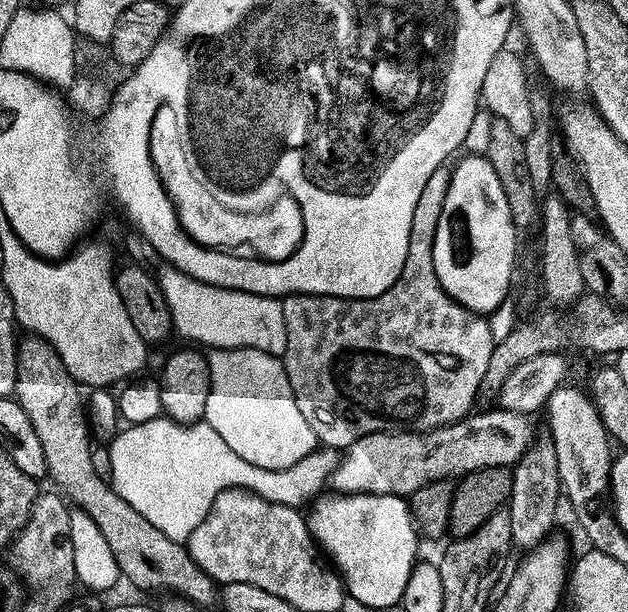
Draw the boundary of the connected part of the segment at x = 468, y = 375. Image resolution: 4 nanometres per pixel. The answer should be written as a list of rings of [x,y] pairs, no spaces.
[[[443,165],[428,177],[424,189],[420,193],[420,201],[416,201],[416,213],[412,213],[412,233],[408,241],[408,257],[404,261],[404,269],[400,277],[384,293],[380,293],[371,299],[345,299],[335,295],[288,295],[281,300],[284,313],[284,325],[286,326],[286,348],[281,355],[282,368],[286,371],[288,385],[292,385],[292,393],[296,397],[296,405],[300,405],[300,413],[304,413],[304,421],[312,425],[319,444],[335,449],[347,449],[368,434],[378,431],[385,432],[425,432],[435,430],[437,427],[448,426],[471,414],[470,406],[474,398],[479,398],[482,377],[486,371],[490,355],[496,342],[495,336],[485,323],[481,314],[461,307],[454,298],[440,285],[436,277],[436,265],[432,261],[432,245],[436,237],[436,225],[440,225],[440,213],[444,213],[444,197],[448,197],[448,185],[450,184],[449,166]]]

